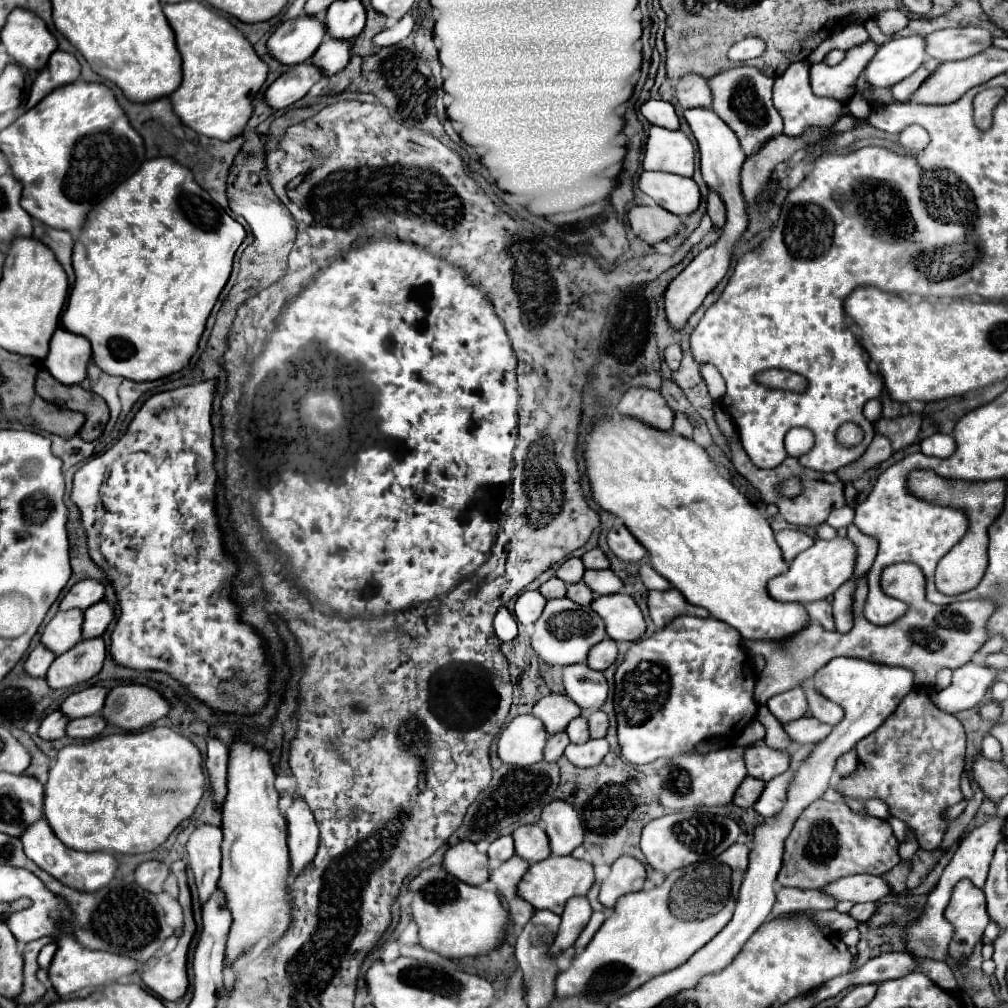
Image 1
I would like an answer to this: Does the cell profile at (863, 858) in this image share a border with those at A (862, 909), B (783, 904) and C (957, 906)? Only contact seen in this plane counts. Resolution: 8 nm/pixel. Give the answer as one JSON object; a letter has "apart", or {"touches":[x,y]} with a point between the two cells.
{"A":"apart","B":{"touches":[798,886]},"C":"apart"}

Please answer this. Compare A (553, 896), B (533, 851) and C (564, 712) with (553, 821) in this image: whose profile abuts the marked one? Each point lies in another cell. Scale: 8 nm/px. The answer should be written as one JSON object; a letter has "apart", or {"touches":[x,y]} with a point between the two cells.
{"A":{"touches":[560,855]},"B":{"touches":[548,841]},"C":"apart"}

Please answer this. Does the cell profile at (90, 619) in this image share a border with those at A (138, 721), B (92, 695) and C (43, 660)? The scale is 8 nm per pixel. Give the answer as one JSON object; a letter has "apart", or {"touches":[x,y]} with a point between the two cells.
{"A":"apart","B":"apart","C":"apart"}

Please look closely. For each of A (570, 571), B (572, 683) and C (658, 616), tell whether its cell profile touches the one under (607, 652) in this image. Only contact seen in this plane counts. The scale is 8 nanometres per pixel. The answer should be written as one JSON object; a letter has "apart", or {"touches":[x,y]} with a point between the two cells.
{"A":"apart","B":{"touches":[593,668]},"C":"apart"}

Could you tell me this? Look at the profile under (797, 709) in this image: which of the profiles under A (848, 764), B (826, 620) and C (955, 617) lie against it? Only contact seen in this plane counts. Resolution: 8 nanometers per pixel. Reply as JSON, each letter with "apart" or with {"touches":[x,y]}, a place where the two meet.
{"A":"apart","B":"apart","C":{"touches":[781,692]}}

